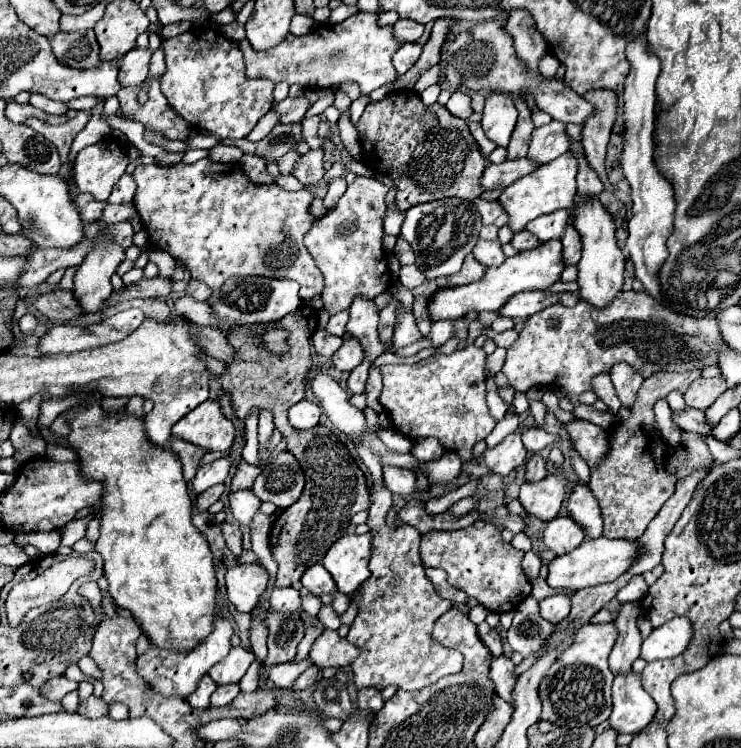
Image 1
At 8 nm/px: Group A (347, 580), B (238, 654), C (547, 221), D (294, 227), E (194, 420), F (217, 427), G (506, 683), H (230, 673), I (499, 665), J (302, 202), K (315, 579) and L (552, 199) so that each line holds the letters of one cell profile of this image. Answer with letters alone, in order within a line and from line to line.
A
B H
C
D J
E F
G I
K
L

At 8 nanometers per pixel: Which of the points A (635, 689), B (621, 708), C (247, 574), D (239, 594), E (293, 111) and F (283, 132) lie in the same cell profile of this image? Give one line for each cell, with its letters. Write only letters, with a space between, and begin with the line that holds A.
A B
C D
E
F

